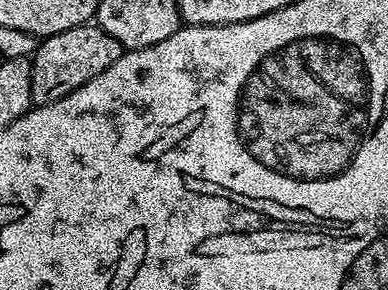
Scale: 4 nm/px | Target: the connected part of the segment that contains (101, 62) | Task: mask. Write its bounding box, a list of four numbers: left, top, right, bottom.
[30,23,126,106]

